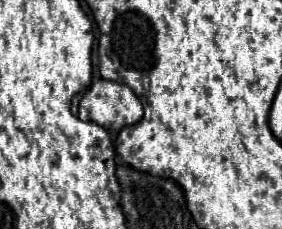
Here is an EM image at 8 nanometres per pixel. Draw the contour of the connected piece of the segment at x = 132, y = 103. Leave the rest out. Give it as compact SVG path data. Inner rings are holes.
M98 80L84 94L78 116L116 134L126 126L138 124L144 110L138 96L126 84Z

